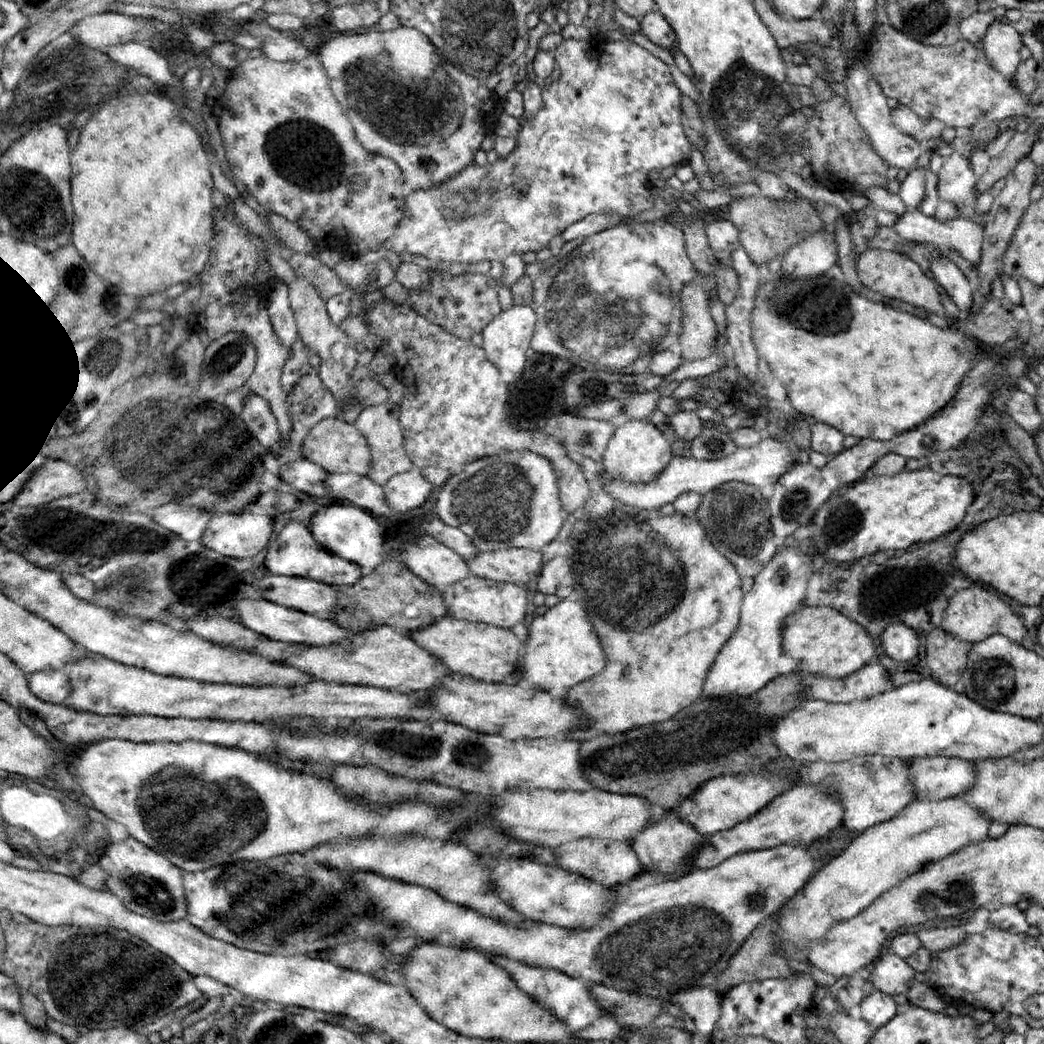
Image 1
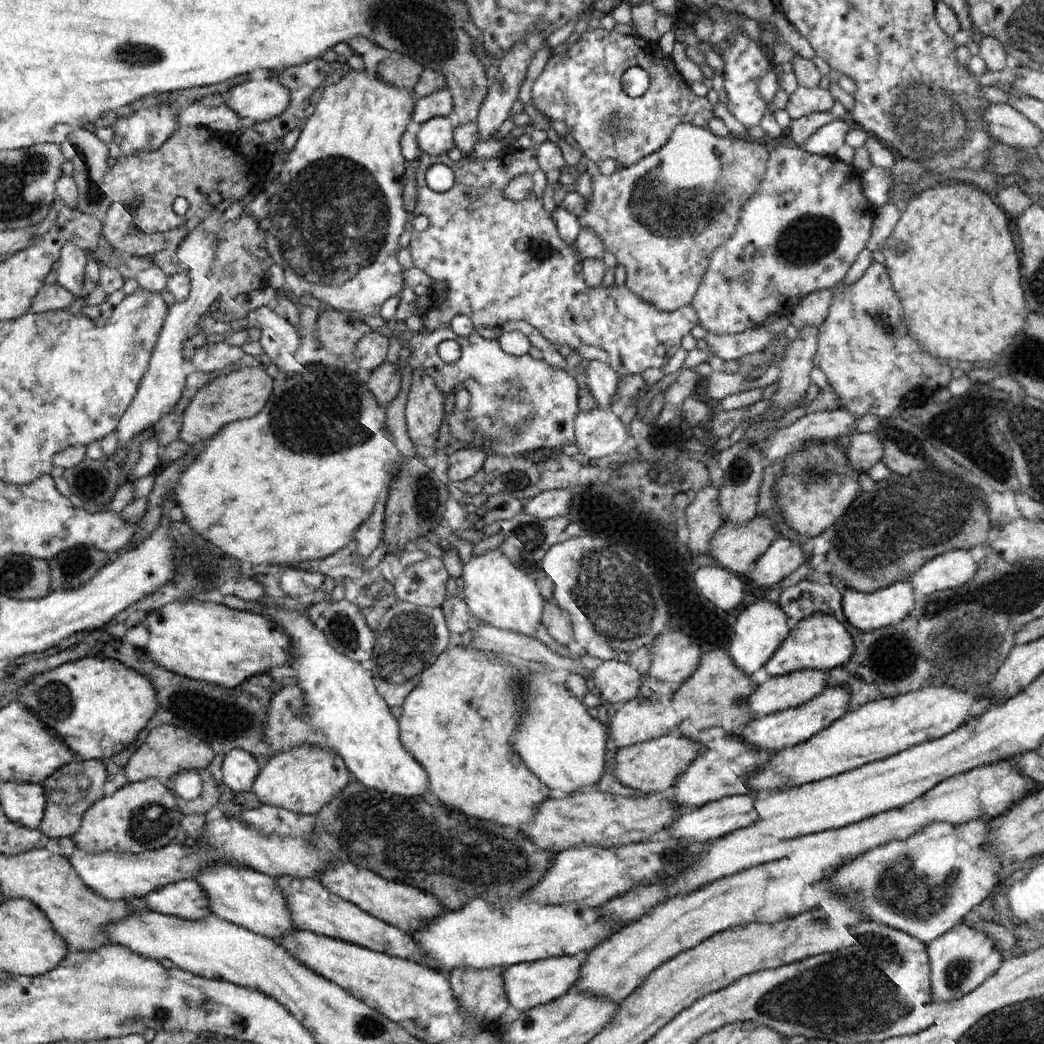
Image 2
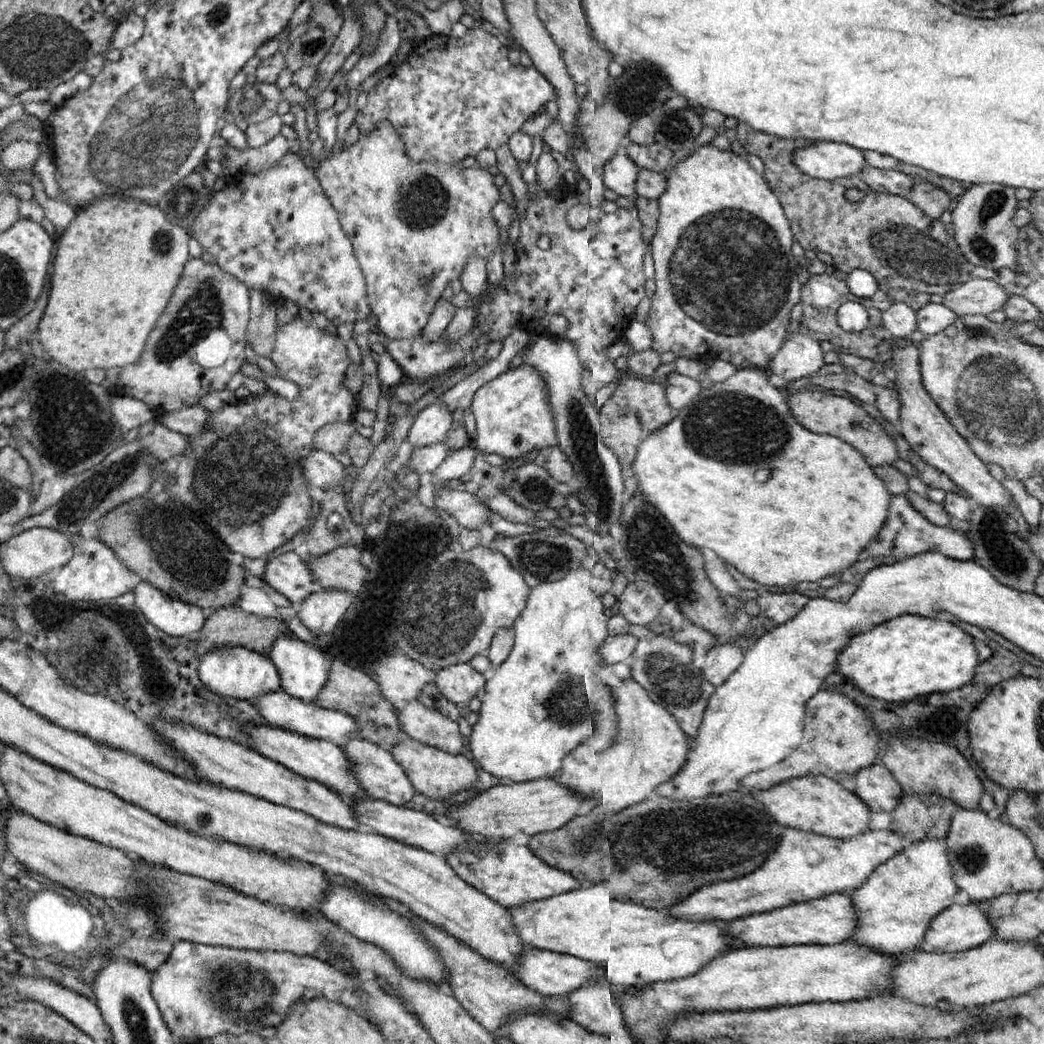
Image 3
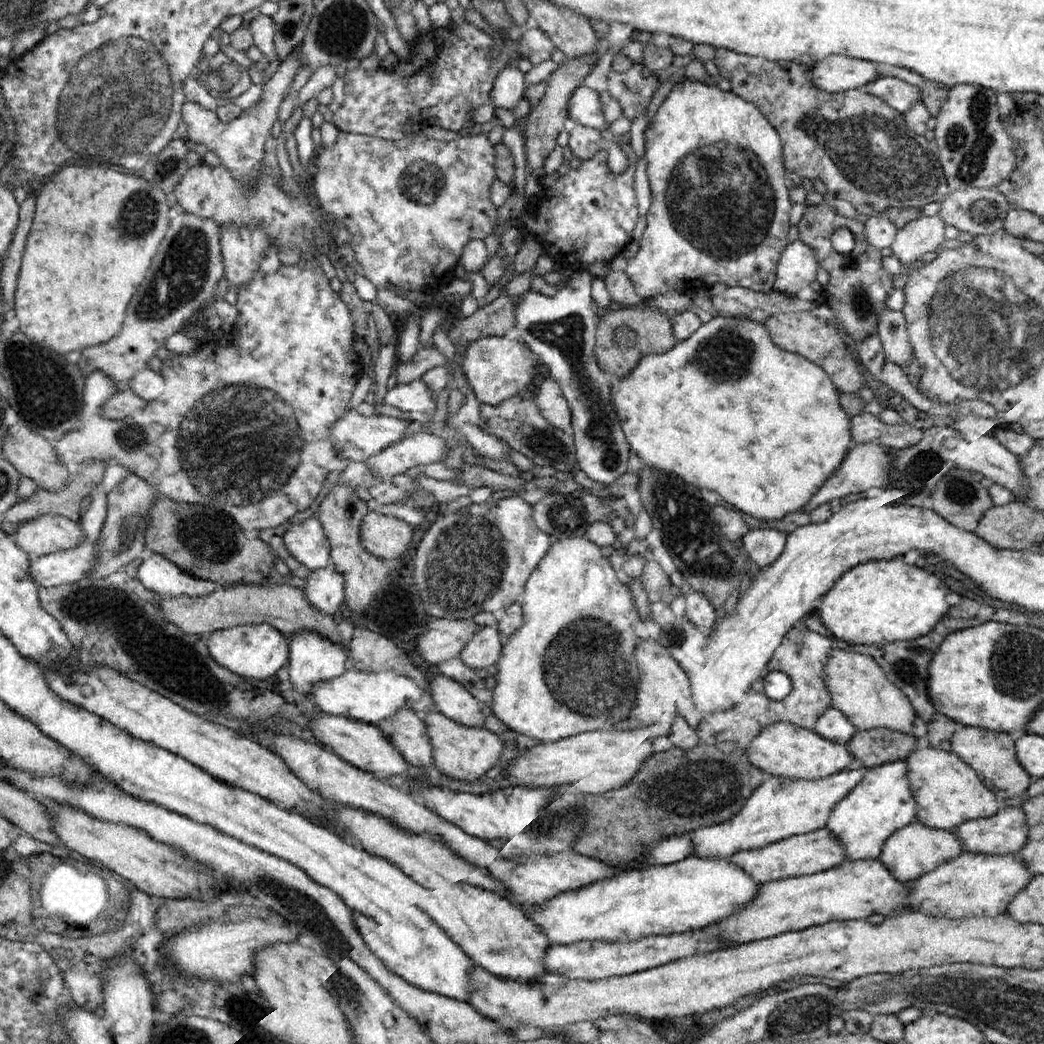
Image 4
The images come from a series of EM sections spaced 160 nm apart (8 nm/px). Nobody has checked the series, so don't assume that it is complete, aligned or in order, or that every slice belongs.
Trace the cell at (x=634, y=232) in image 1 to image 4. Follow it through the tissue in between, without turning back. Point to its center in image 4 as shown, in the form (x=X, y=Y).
(x=497, y=368)

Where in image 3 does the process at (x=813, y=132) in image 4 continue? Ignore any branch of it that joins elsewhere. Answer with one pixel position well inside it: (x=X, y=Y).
(x=885, y=235)

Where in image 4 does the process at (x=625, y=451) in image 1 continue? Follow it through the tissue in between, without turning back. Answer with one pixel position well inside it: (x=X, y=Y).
(x=569, y=670)

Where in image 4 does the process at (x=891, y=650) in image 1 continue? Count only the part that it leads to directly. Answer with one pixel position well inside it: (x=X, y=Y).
(x=831, y=726)

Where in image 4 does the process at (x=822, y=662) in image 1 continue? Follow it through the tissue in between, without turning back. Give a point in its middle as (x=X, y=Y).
(x=786, y=751)

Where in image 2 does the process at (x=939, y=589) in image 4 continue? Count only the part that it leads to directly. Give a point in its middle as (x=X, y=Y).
(x=206, y=641)

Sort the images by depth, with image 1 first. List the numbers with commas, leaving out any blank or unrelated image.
1, 2, 3, 4

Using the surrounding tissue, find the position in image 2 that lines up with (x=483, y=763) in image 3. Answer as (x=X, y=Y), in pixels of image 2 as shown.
(x=582, y=769)

